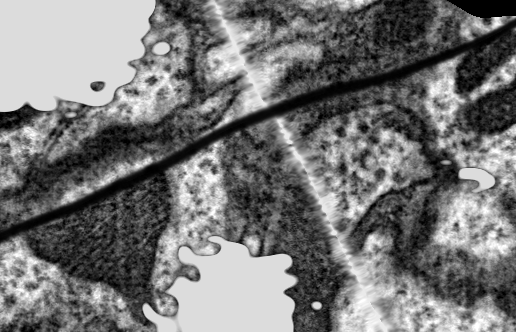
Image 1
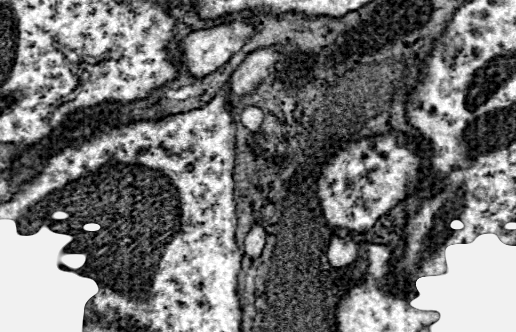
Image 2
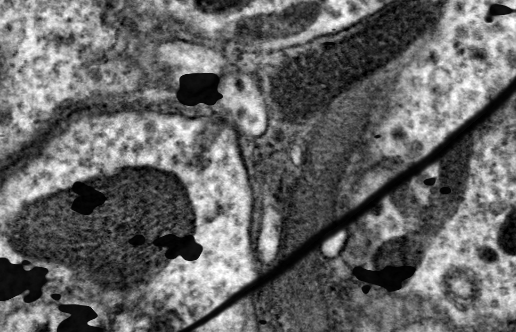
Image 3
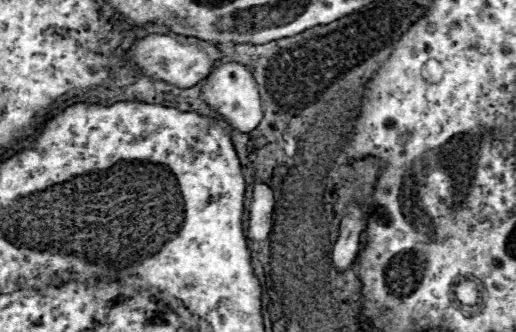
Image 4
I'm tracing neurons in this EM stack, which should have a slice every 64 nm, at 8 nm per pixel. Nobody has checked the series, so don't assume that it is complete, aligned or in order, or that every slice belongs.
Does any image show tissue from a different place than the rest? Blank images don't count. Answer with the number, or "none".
none

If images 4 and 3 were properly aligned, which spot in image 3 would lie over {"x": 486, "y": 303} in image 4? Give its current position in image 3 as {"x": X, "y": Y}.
{"x": 480, "y": 296}

